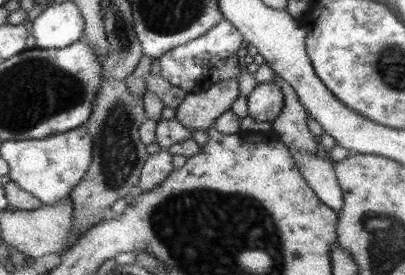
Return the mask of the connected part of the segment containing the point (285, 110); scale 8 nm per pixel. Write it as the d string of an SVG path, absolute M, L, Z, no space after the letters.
M276 74L271 82L281 89L283 95L282 110L273 120L273 129L278 140L291 152L298 150L298 152L316 154L317 140L307 128L308 115L298 101L294 89Z

